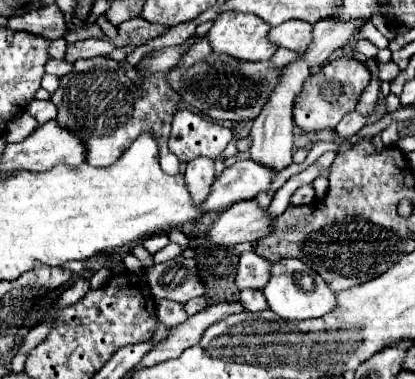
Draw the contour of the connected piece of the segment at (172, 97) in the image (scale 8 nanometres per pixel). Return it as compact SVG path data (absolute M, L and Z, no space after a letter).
M96 56L96 58L82 58L76 60L72 66L74 70L70 74L64 74L60 78L58 90L52 94L52 102L58 108L56 122L58 126L66 128L68 132L76 134L84 144L86 162L90 166L110 166L114 164L124 150L144 132L150 132L154 136L160 136L160 154L164 162L164 172L176 174L178 170L178 158L168 150L168 134L170 134L170 122L172 116L178 110L180 96L172 86L168 86L166 76L172 72L156 72L156 74L144 74L140 66L150 56L144 56L140 64L134 66L138 72L138 78L142 84L134 84L126 74L126 62L112 60L108 56Z

